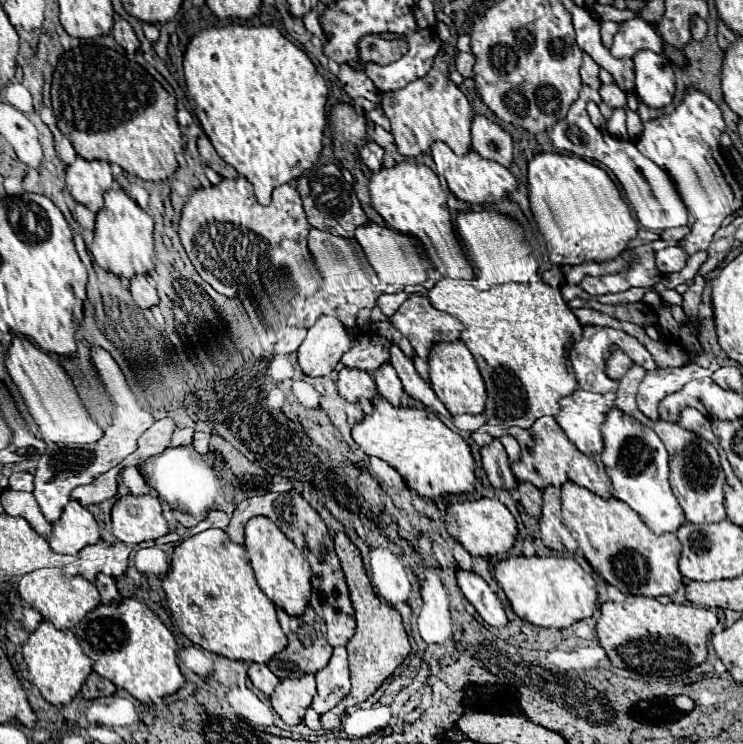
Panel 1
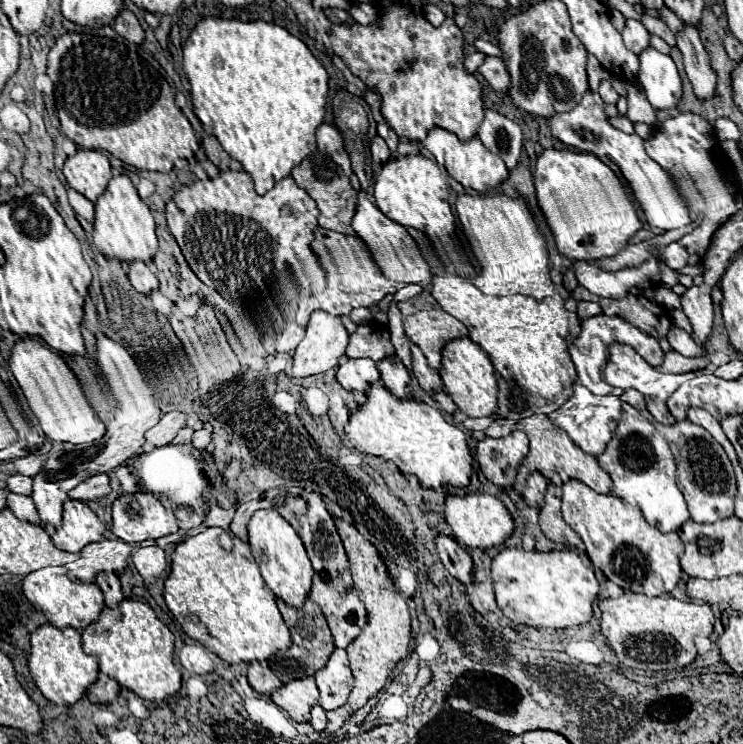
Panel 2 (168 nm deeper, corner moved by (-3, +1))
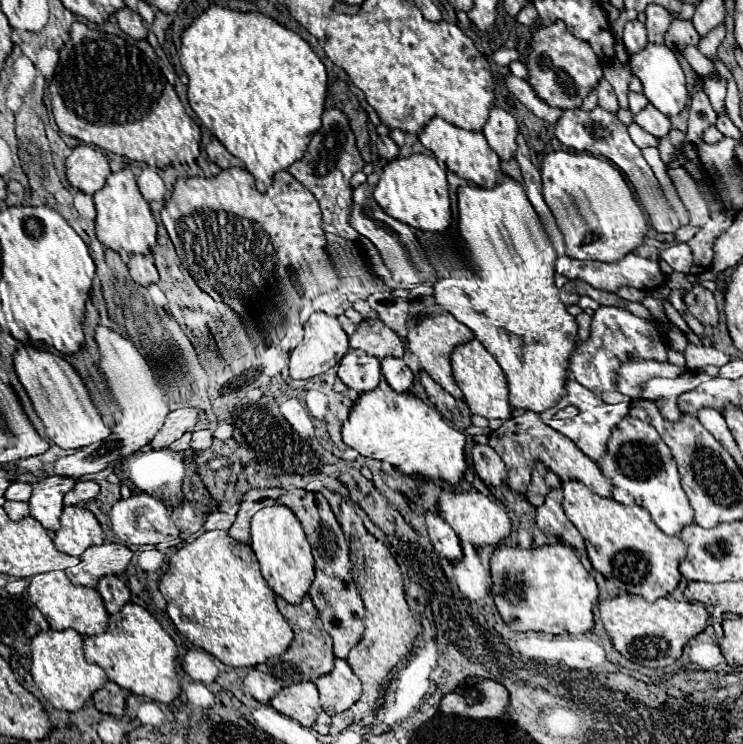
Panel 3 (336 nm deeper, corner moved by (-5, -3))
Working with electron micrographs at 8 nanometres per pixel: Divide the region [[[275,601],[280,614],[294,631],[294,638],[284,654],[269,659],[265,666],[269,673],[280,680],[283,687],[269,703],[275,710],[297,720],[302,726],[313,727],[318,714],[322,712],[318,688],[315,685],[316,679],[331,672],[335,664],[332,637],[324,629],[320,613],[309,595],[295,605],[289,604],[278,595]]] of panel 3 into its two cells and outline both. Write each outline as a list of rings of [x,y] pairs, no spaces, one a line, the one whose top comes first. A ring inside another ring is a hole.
[[[278,595],[275,601],[280,614],[290,624],[292,631],[294,631],[294,638],[288,650],[280,656],[269,659],[265,668],[280,680],[282,687],[288,687],[291,684],[300,682],[316,683],[317,678],[328,674],[334,667],[335,655],[332,637],[324,629],[320,613],[316,609],[316,605],[312,603],[309,595],[306,595],[300,603],[295,605],[289,604]]]
[[[300,682],[283,687],[269,702],[275,710],[290,716],[302,726],[313,727],[322,712],[318,688],[313,682]]]

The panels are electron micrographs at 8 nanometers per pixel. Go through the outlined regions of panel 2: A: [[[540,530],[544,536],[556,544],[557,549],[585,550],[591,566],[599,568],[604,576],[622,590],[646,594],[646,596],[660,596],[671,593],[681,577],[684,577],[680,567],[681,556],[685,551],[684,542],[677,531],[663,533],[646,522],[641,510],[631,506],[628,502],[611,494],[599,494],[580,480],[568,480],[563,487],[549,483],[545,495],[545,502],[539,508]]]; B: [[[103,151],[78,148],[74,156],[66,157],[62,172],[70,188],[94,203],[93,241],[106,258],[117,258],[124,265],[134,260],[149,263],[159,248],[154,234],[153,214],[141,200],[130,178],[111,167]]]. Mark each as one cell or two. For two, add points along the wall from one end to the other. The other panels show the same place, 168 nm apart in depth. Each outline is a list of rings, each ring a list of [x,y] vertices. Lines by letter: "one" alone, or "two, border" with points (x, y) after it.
A: two, border (563, 487), (560, 498), (561, 517), (582, 540), (584, 549)
B: two, border (114, 172), (105, 188), (94, 203)

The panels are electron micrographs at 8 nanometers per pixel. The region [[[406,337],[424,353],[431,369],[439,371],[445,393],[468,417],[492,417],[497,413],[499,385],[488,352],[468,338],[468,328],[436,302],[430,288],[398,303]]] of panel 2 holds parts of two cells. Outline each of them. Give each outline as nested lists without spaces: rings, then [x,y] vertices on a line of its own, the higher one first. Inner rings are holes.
[[[423,288],[420,294],[398,303],[398,308],[401,311],[406,337],[422,350],[426,361],[428,361],[430,368],[434,369],[434,371],[439,371],[441,368],[442,349],[444,346],[450,340],[468,336],[468,328],[460,320],[445,312],[440,304],[436,302],[436,299],[433,298],[430,288]]]
[[[455,338],[442,349],[441,368],[439,370],[445,393],[456,404],[459,411],[468,417],[492,417],[497,413],[499,385],[496,371],[488,352],[470,338]]]

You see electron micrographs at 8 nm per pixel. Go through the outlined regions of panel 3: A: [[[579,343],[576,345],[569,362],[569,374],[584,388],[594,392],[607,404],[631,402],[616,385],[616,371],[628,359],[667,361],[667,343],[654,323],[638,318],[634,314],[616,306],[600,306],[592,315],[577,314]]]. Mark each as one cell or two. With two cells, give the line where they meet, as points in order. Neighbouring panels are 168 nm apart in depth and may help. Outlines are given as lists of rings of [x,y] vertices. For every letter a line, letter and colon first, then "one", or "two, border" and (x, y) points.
A: two, border (592, 317), (587, 337), (579, 341)

